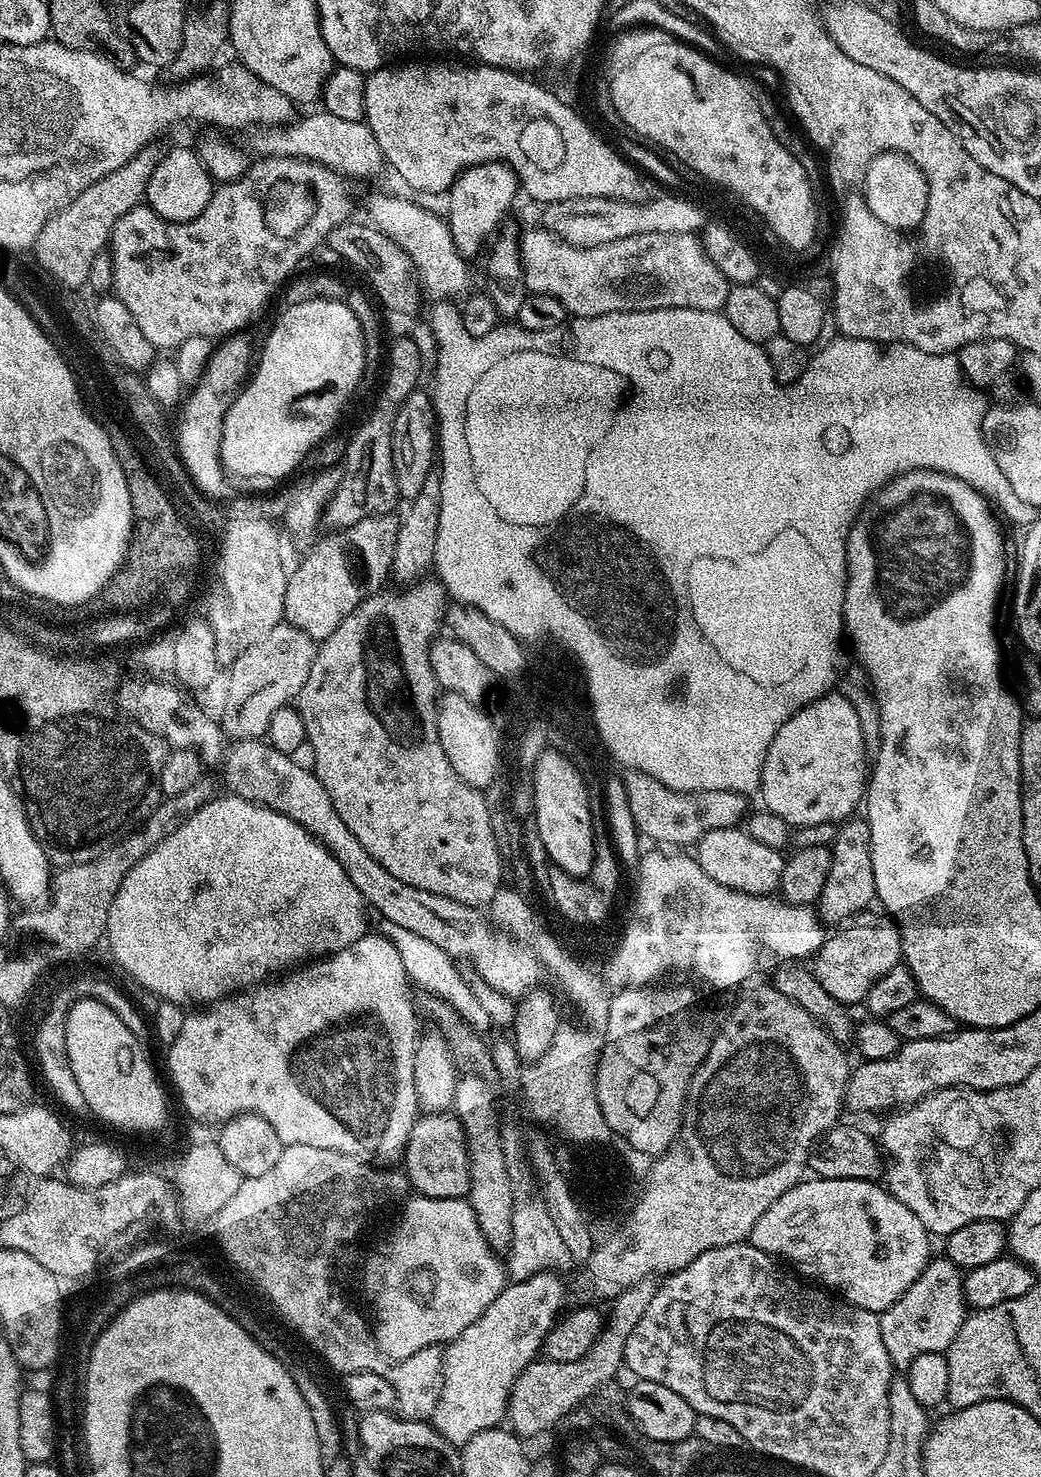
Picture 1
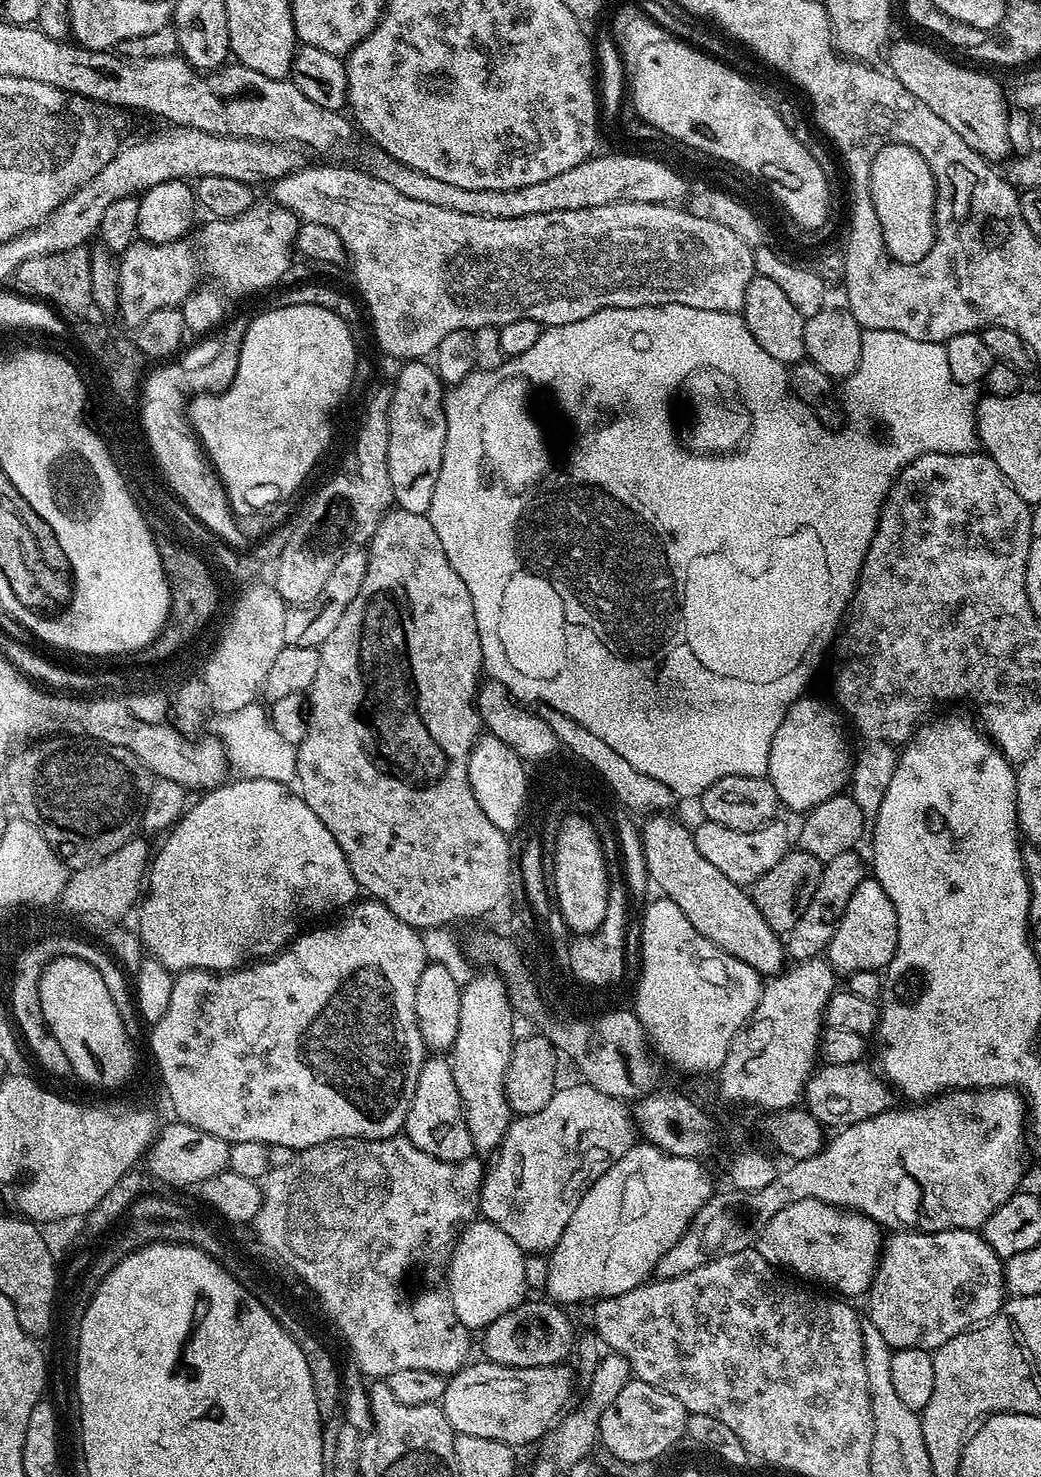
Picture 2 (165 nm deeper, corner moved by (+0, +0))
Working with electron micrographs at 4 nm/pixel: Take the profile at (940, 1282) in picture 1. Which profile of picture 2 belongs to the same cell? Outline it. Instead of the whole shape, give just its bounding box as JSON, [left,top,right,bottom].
[867,1228,1006,1350]

